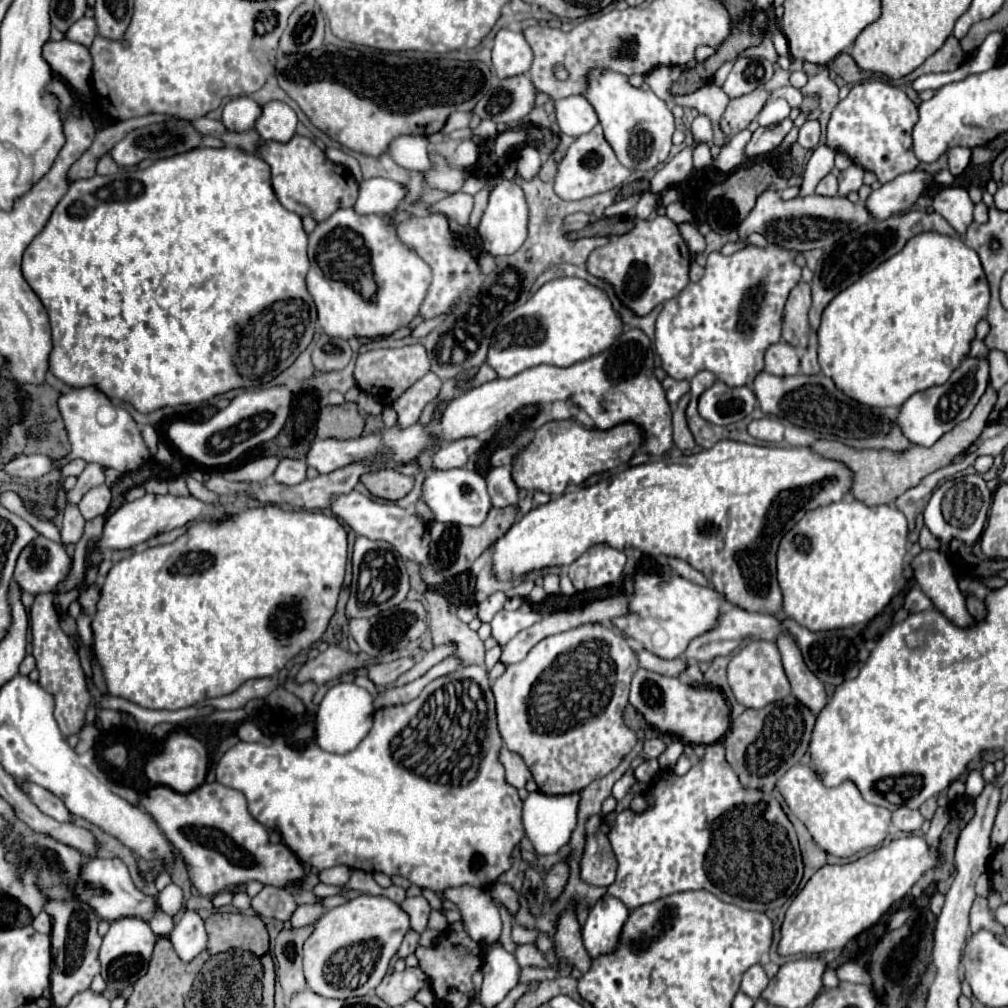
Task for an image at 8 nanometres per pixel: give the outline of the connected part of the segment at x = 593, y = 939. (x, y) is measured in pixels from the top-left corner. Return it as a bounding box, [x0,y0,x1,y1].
[582,895,630,959]

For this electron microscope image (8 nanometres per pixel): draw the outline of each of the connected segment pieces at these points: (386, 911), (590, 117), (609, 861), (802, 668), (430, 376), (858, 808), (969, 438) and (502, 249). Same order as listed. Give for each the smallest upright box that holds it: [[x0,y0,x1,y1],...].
[[304,895,408,999],[556,95,598,137],[580,815,616,887],[776,635,828,715],[394,373,442,429],[776,765,890,857],[810,387,996,507],[478,181,528,255]]

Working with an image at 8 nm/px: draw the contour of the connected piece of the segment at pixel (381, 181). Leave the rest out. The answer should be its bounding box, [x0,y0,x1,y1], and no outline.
[354,177,408,215]

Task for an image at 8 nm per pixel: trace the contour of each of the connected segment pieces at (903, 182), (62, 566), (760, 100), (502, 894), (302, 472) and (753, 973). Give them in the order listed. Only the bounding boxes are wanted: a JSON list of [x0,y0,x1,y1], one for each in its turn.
[[866,169,932,221],[14,537,72,593],[720,87,770,137],[490,883,518,913],[272,459,306,485],[740,963,768,999]]

